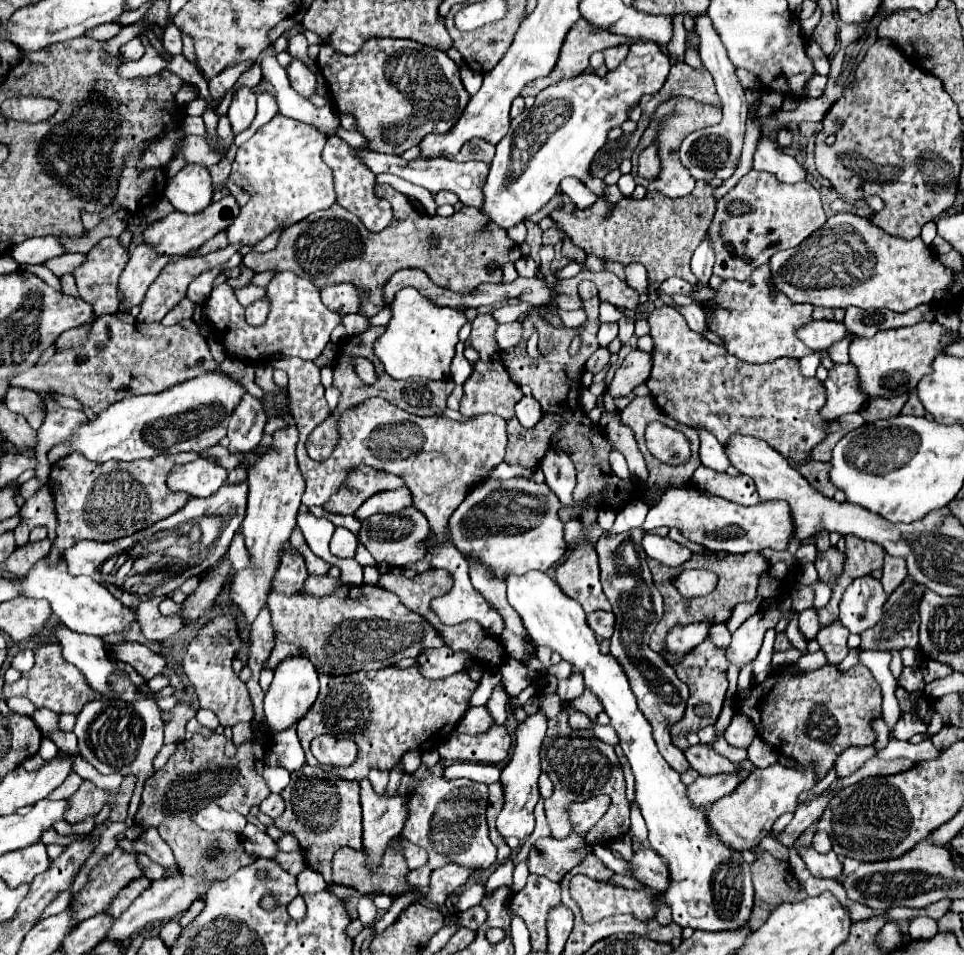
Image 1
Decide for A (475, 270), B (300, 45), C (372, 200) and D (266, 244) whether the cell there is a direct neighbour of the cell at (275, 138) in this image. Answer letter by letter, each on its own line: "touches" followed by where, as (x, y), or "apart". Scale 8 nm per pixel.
A: touches (308, 215)
B: apart
C: touches (331, 171)
D: touches (263, 238)

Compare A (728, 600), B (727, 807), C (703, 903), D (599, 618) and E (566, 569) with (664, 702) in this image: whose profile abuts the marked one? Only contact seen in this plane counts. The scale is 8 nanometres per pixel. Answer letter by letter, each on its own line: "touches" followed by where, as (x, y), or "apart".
A: touches (663, 606)
B: apart
C: touches (643, 715)
D: touches (613, 626)
E: touches (600, 580)

